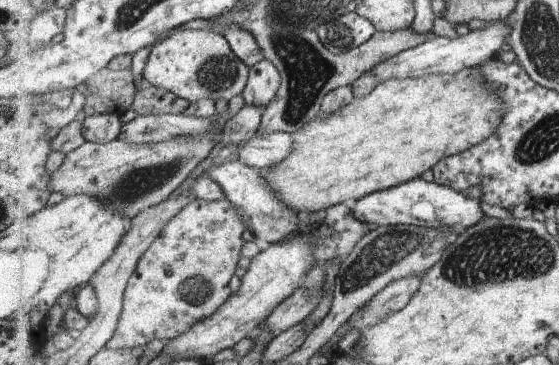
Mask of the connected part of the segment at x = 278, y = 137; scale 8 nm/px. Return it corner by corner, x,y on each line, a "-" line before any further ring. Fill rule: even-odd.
258,131
251,139
232,148
240,154
240,161
248,166
270,168
284,162
292,152
292,133
264,134

